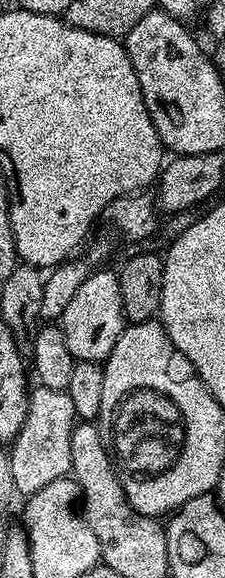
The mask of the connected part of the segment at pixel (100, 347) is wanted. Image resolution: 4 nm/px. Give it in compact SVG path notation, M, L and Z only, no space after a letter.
M90 271L87 282L75 290L75 298L63 310L59 327L65 335L67 350L71 350L74 361L95 360L103 362L115 350L115 342L119 342L121 331L127 327L123 298L119 294L119 275L113 272Z

